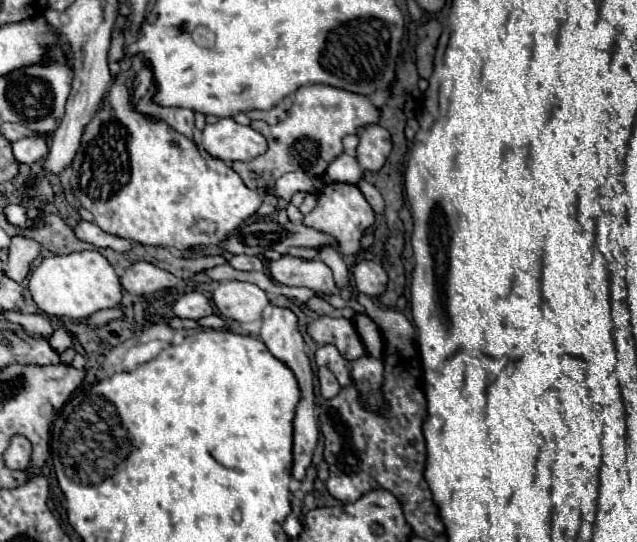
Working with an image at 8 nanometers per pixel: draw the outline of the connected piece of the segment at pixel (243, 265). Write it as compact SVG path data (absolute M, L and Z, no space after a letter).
M240 254L240 256L234 256L230 260L230 266L234 266L236 270L264 270L264 264L258 256L246 256L246 254Z

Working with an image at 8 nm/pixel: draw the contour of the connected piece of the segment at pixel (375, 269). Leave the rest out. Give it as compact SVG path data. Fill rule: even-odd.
M362 260L360 264L354 266L354 284L356 290L366 294L366 296L380 296L386 290L386 282L388 276L384 272L384 268L376 262L370 260Z

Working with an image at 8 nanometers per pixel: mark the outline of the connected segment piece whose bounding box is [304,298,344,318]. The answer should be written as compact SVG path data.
M310 298L304 306L306 306L308 310L312 310L312 312L316 312L316 314L328 314L328 316L334 316L334 318L344 316L344 310L338 310L338 308L330 306L324 298Z

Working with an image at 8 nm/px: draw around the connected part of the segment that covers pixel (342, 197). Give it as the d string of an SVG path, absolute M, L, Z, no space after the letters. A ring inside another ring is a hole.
M342 182L326 184L318 194L314 210L304 216L306 226L328 232L338 240L338 252L342 256L350 256L360 250L360 238L370 228L372 222L374 222L374 212L366 202L366 198L362 196L360 188L354 184L342 184Z

